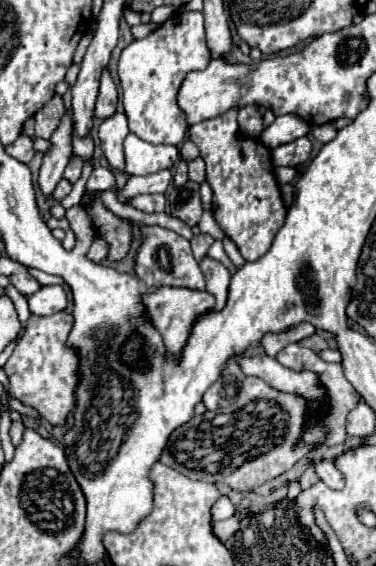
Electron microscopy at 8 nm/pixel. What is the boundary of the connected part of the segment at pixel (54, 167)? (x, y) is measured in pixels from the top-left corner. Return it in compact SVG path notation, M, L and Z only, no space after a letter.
M65 114L59 128L51 136L53 148L45 152L43 166L39 172L39 188L45 198L53 194L55 186L63 178L65 166L71 158L71 138L73 138L73 124L71 124L71 116Z

